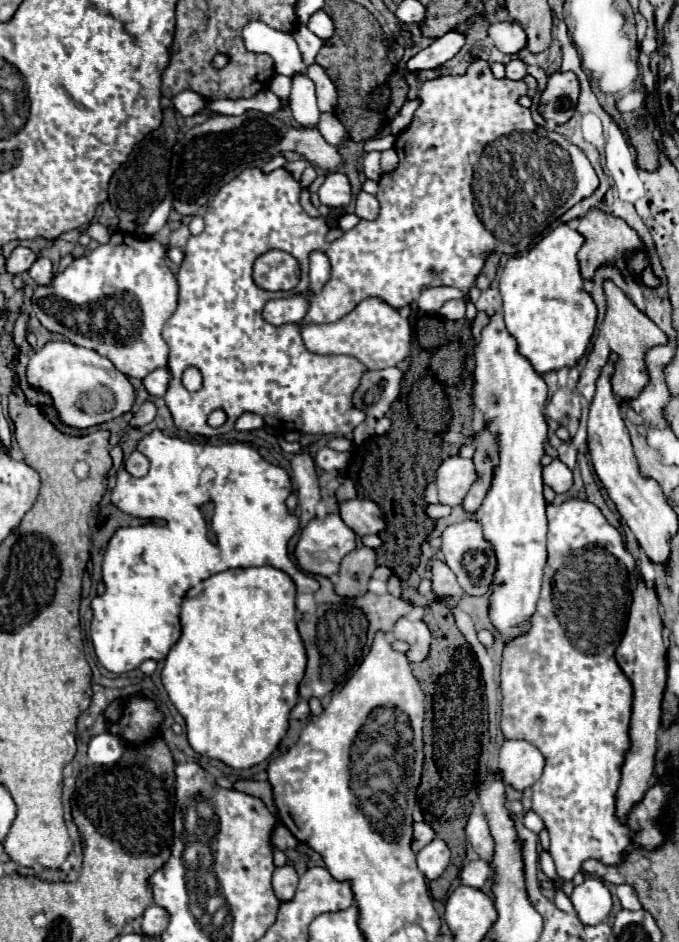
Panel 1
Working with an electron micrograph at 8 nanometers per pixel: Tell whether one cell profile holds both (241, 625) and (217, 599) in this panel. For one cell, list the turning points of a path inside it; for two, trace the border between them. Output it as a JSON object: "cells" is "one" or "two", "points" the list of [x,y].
{"cells":"one","points":[[236,625],[229,612],[219,607]]}

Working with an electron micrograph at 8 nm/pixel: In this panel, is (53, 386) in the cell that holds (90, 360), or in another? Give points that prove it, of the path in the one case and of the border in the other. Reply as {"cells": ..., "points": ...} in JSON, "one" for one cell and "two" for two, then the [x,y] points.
{"cells":"one","points":[[60,361]]}

